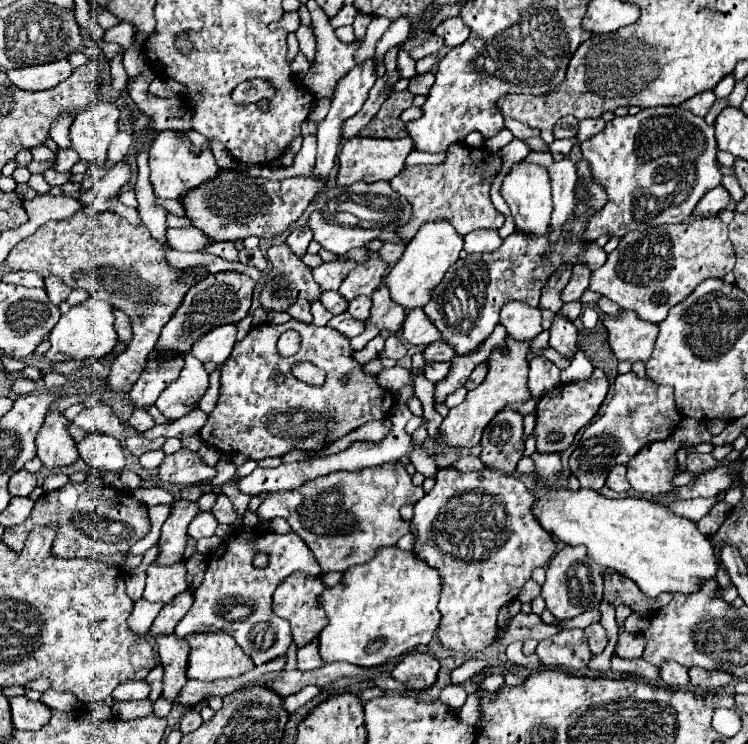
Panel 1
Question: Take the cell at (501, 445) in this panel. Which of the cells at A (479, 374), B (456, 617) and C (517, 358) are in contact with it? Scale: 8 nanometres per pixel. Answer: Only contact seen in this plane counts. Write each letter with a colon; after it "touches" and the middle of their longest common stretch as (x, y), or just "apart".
A: apart
B: touches (498, 470)
C: touches (491, 420)

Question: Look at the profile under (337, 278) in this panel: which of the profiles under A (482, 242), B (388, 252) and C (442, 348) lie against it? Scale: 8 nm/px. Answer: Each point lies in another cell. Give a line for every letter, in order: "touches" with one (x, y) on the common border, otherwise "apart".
A: apart
B: apart
C: apart

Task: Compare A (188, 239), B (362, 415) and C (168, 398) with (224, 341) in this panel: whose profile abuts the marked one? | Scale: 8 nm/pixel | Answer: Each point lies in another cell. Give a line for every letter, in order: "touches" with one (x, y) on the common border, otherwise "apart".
A: apart
B: touches (230, 353)
C: touches (196, 358)

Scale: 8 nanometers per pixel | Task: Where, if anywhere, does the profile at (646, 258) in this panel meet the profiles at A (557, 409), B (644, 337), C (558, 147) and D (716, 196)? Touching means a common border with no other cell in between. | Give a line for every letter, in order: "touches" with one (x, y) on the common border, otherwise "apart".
A: apart
B: touches (639, 315)
C: apart
D: touches (705, 217)

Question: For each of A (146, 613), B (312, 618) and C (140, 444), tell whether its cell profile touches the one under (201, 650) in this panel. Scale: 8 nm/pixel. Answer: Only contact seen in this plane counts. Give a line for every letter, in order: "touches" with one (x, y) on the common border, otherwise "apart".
A: apart
B: apart
C: apart

